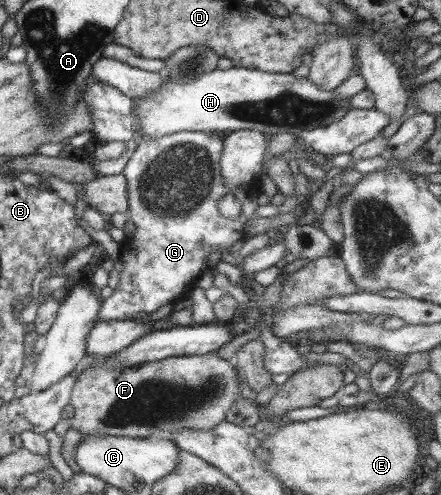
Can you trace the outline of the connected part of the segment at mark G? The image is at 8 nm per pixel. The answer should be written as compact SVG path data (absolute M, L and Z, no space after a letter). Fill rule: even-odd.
M178 131L176 133L168 135L157 136L156 139L152 137L141 137L138 139L138 145L131 153L130 158L128 158L128 163L122 168L122 175L126 179L126 193L128 193L128 209L126 214L130 217L129 221L134 225L134 232L131 233L130 238L124 239L120 243L120 259L123 268L119 273L119 282L118 285L112 290L112 294L107 298L100 301L98 309L98 320L100 321L124 321L124 320L134 320L136 318L136 312L150 313L155 312L160 309L163 305L175 304L178 305L178 302L184 298L184 294L194 287L196 279L203 273L202 265L204 265L204 259L208 255L209 251L202 248L202 243L205 243L210 247L210 252L213 251L213 248L218 250L228 249L233 242L241 240L241 229L244 227L244 224L249 219L252 219L254 210L258 208L257 197L261 189L258 186L257 182L242 184L234 189L230 189L230 194L233 194L234 199L240 203L240 214L238 218L230 220L224 218L220 214L220 210L216 208L216 203L218 199L226 194L226 189L224 185L221 184L221 175L220 175L220 154L222 151L222 139L220 139L216 134L207 134L202 131Z

